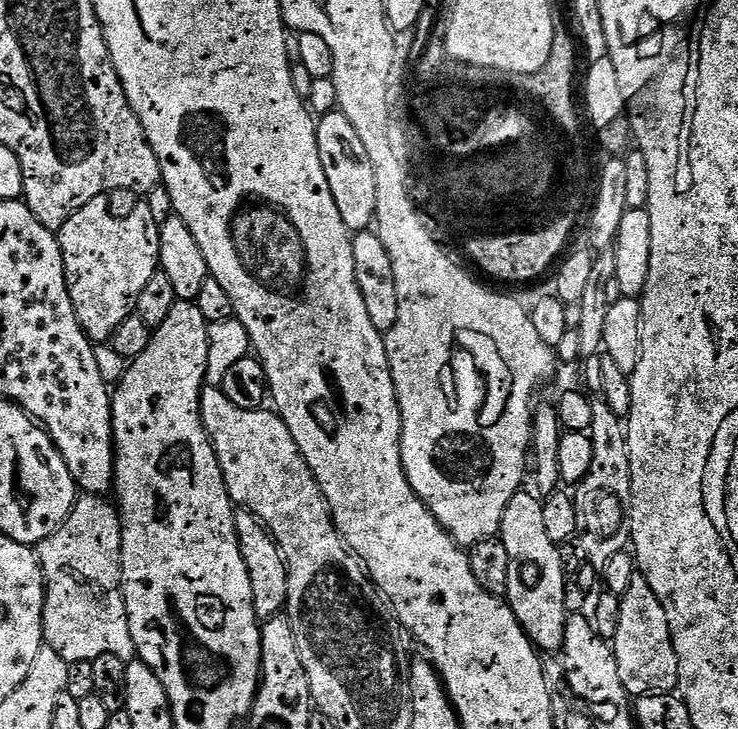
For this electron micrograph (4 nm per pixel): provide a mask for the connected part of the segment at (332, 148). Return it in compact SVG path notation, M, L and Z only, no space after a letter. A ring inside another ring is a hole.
M337 110L317 119L316 137L318 158L322 158L322 170L326 170L326 182L330 182L330 194L334 194L334 202L338 202L338 214L342 214L342 222L353 234L369 231L376 218L378 185L370 154L366 154L366 146L362 146L358 130L350 126L350 118Z

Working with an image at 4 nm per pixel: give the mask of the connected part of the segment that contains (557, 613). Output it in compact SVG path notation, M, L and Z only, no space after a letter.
M521 490L510 498L500 523L498 538L510 554L510 582L506 602L518 618L522 630L541 653L556 654L563 647L566 573L560 561L560 548L546 534L544 505L531 491Z

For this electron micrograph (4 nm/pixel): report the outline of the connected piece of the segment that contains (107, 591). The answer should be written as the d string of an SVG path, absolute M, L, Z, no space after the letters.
M84 494L77 499L72 507L72 512L66 518L66 522L50 538L46 538L38 546L38 559L40 568L44 571L44 643L59 654L69 664L77 664L83 660L91 662L102 654L118 654L125 662L136 656L134 638L130 638L130 626L126 614L126 602L120 589L120 551L122 550L122 534L120 533L120 514L111 503L107 504L104 496L93 496Z

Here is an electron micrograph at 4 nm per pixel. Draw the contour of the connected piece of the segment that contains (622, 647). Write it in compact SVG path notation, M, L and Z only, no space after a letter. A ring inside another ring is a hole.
M644 576L633 577L629 589L620 597L620 605L622 614L618 618L614 655L624 691L632 698L675 693L680 683L678 654L672 645L666 610L662 610L662 602L658 602Z

